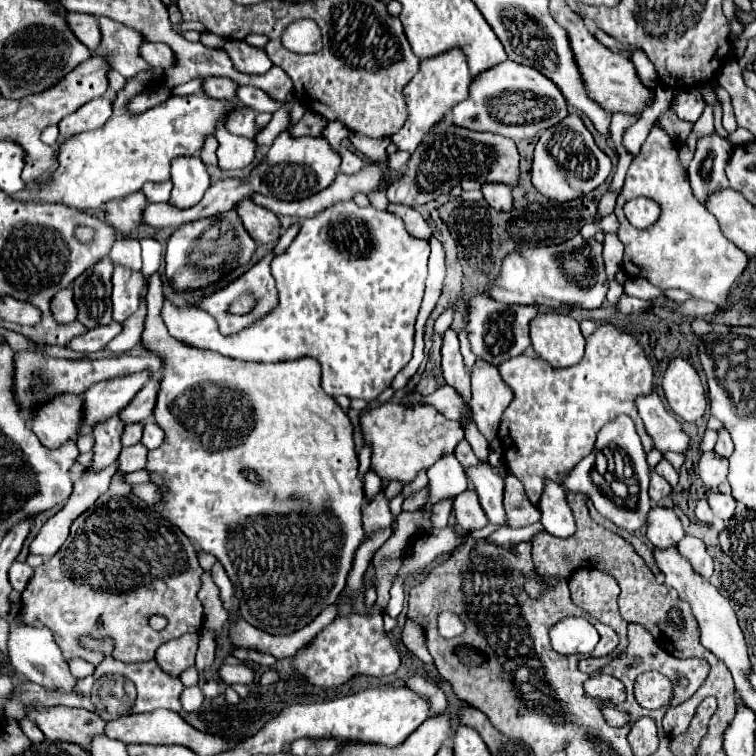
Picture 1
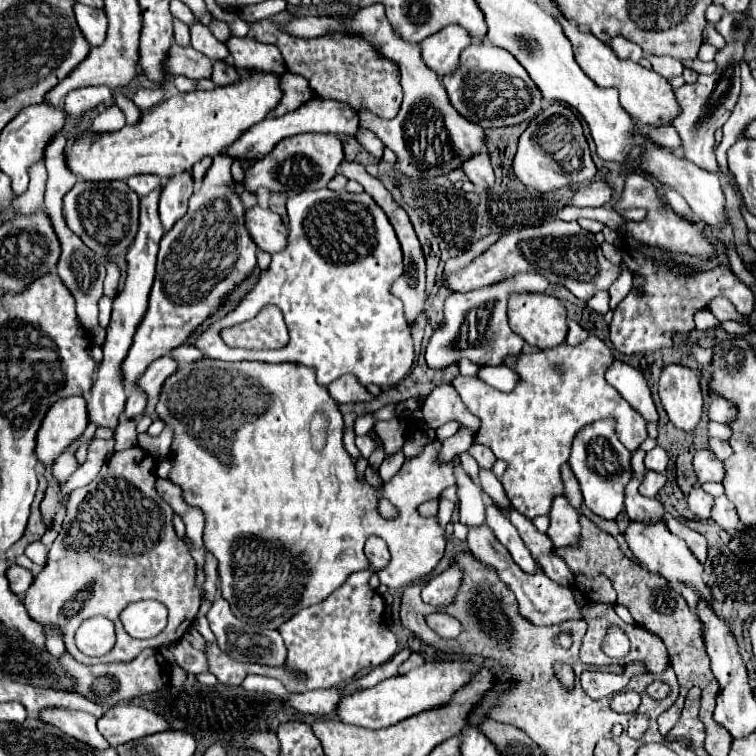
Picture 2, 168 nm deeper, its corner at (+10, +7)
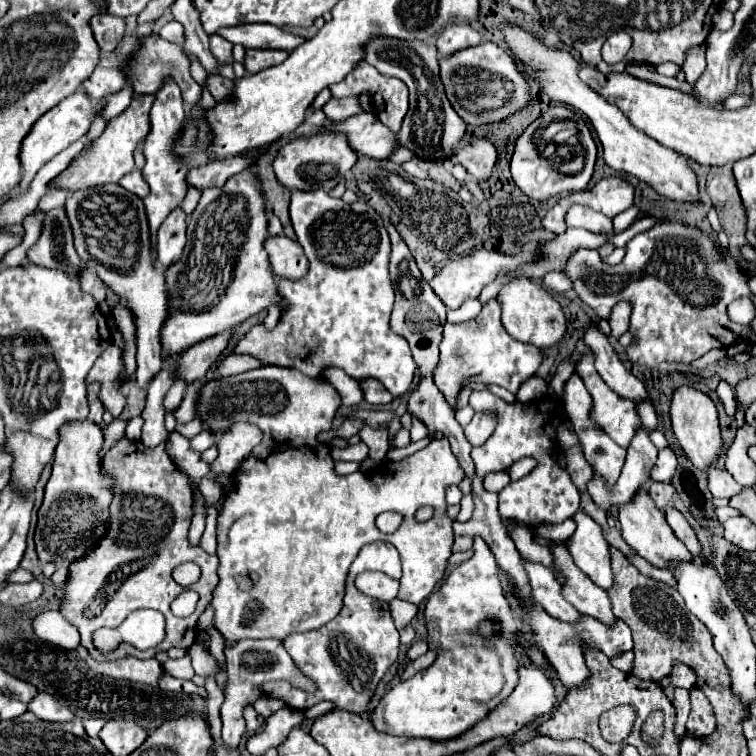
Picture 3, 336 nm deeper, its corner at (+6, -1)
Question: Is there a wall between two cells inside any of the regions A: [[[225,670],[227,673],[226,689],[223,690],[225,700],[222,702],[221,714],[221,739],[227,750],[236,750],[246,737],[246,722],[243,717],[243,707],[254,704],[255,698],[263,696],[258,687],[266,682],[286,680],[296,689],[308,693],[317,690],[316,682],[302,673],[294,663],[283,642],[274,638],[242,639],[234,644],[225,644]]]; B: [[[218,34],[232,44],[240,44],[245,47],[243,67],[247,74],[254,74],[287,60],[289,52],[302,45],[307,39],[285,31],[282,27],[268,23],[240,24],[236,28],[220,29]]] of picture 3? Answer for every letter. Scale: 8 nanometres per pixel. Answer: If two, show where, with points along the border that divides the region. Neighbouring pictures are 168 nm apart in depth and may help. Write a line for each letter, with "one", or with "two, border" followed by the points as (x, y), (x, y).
A: one
B: two, border (245, 48), (283, 49), (288, 52)

